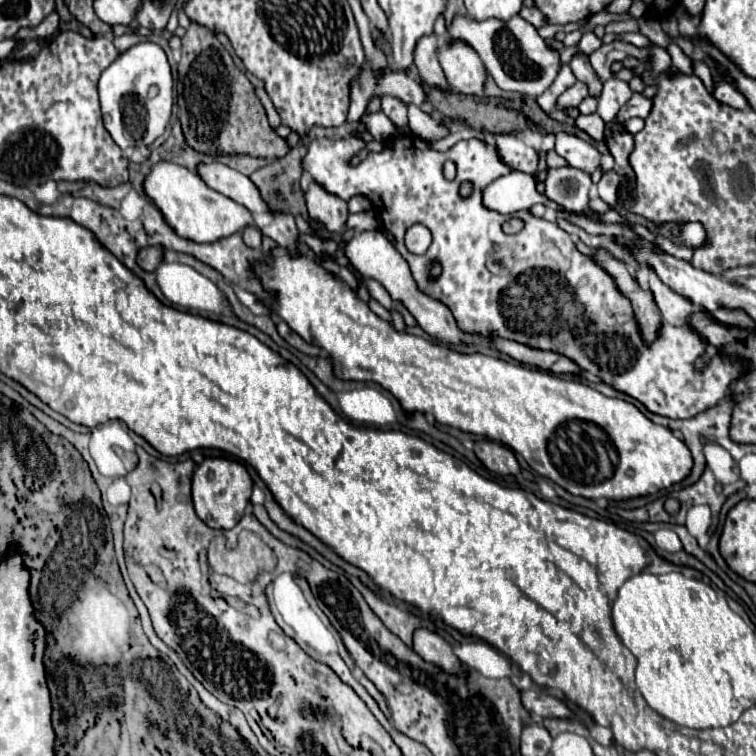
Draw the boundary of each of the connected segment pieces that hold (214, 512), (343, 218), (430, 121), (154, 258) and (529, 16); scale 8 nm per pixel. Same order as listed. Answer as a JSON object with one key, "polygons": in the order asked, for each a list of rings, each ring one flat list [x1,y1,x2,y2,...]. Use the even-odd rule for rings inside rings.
{"polygons":[[[207,457,197,465,191,481,191,496,197,517,213,529,233,529,243,517,251,497,251,477,241,461,227,457]],[[311,183,307,193,305,193,309,217,323,225,327,233,331,235,341,235,349,217,347,203,343,199,337,199,335,195,329,195,327,191,321,191,317,183]],[[407,105,407,113,411,131,425,141,437,141,441,137,447,137,451,131,451,121,445,123,445,131,437,131,437,117,423,113,417,105]],[[145,247,139,251,137,263,145,269,145,271,155,271,163,261,163,247]],[[523,7,519,15,521,15,521,17,525,19,525,21,533,23,533,25,535,25,537,29,539,29,539,27,545,27,545,25,547,25,547,17,545,17,545,15,543,15,543,13,539,11,539,9,535,9,535,7,533,7,533,9,529,9,529,7]]]}

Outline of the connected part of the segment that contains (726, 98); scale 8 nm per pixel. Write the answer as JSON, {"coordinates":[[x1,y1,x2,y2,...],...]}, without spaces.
{"coordinates":[[715,83,715,93,713,93,713,97,715,97,717,101,725,103,725,105,735,107,735,109,747,109,747,107,749,107,745,95,743,95,737,87,733,87,731,83]]}

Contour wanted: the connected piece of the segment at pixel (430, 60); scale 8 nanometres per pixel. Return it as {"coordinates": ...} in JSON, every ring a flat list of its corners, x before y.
{"coordinates":[[429,35,425,39,421,39,421,43,417,43,417,51,415,51,415,67,421,75,421,81,429,87,437,87,441,91,453,91,441,71,441,65,437,63,437,51,433,51,433,47,437,47,437,37]]}

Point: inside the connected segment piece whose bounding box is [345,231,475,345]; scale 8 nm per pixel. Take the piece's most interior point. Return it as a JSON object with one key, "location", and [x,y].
{"location":[371,253]}

